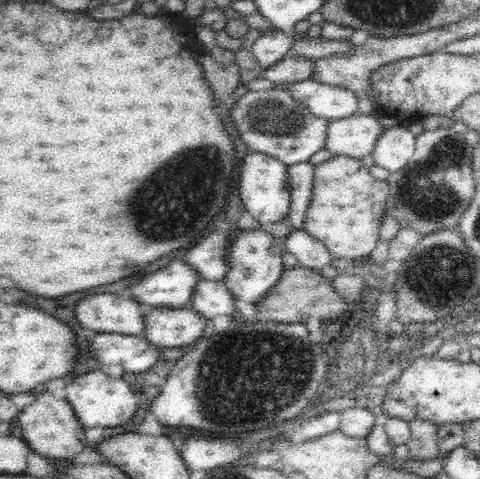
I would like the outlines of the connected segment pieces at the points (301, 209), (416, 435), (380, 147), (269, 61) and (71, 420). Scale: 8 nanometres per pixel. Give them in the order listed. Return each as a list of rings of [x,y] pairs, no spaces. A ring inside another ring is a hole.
[[[310,162],[288,165],[287,180],[290,205],[288,220],[294,229],[301,230],[312,196],[312,182],[315,166]]]
[[[412,419],[409,422],[410,440],[407,446],[410,458],[424,460],[441,456],[437,428],[427,420]]]
[[[394,123],[394,127],[385,128],[376,138],[372,150],[374,166],[381,167],[391,174],[406,167],[415,152],[416,136],[405,124]]]
[[[272,26],[260,32],[260,36],[252,42],[250,49],[258,68],[264,69],[284,59],[284,54],[290,50],[290,46],[292,46],[292,37]]]
[[[40,389],[35,392],[35,399],[16,414],[16,422],[22,429],[20,439],[30,450],[49,459],[72,461],[86,446],[91,446],[85,439],[85,430],[76,418],[70,403],[58,395]]]

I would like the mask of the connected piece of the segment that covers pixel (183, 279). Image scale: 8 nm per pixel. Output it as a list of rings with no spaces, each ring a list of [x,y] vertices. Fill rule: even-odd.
[[[172,260],[162,270],[143,276],[136,284],[128,286],[131,297],[141,305],[150,307],[187,308],[190,294],[199,275],[190,265]]]

